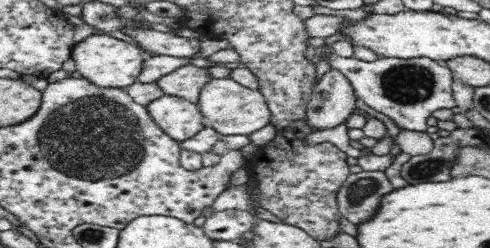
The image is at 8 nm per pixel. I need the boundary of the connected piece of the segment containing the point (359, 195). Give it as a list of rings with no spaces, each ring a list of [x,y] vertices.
[[[363,168],[359,173],[350,173],[336,197],[340,214],[359,225],[377,213],[381,197],[391,191],[393,187],[384,171]]]

